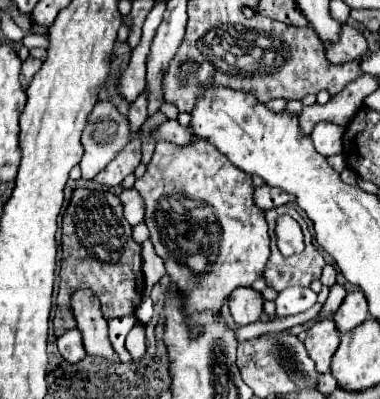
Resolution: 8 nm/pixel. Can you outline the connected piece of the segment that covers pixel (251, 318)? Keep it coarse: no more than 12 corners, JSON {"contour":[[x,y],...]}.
{"contour":[[252,287],[230,295],[236,325],[262,317],[264,297]]}

